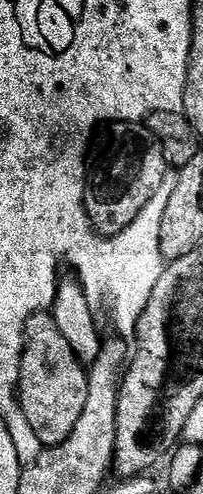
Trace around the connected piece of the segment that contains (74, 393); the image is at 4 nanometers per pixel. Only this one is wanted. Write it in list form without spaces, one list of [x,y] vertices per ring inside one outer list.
[[[37,312],[26,324],[26,342],[20,362],[18,404],[32,426],[32,434],[40,438],[43,448],[62,444],[80,422],[84,401],[88,399],[88,374],[72,354],[72,346],[56,326],[53,315]]]

